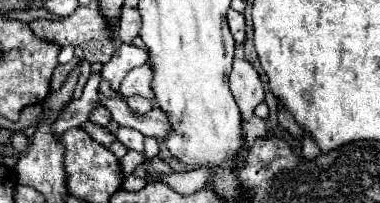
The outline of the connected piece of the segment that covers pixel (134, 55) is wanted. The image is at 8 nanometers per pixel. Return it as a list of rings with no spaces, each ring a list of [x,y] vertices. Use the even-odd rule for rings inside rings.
[[[121,44],[115,50],[115,56],[107,64],[103,64],[101,78],[109,82],[111,90],[119,90],[119,84],[127,76],[127,72],[137,66],[143,66],[147,62],[147,58],[149,56],[145,50],[141,50],[133,44]]]

